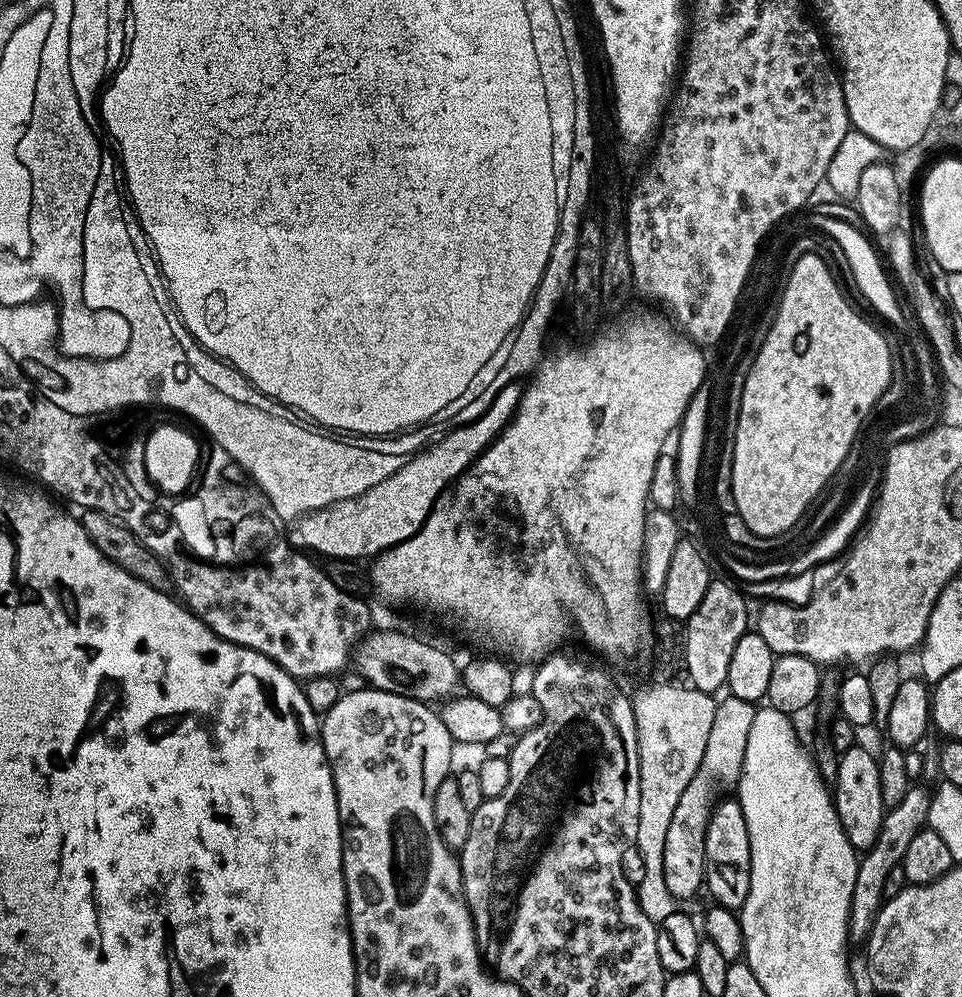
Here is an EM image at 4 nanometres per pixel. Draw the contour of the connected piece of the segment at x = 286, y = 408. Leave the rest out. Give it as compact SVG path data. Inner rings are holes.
M152 258L147 261L146 267L150 273L150 279L156 284L156 291L160 294L160 301L164 303L165 314L171 320L172 327L175 328L177 333L186 332L190 336L192 344L196 346L197 359L217 364L217 366L225 368L230 376L240 377L241 382L245 383L253 392L256 392L258 396L279 408L283 416L294 419L294 426L298 430L313 435L315 440L343 444L345 447L356 448L356 450L362 450L362 452L388 456L388 460L400 460L400 468L406 470L412 463L415 463L416 459L421 459L423 455L427 455L427 452L432 452L440 447L440 444L445 443L451 436L455 435L455 432L461 432L464 428L471 427L478 422L471 420L471 418L459 420L459 416L436 416L436 412L432 412L432 416L414 418L412 422L402 422L386 432L380 432L380 448L384 448L384 452L380 452L380 448L372 448L372 440L376 440L376 436L372 436L372 432L364 432L364 440L360 440L360 436L356 436L356 432L352 432L352 436L340 436L340 432L332 432L332 428L320 428L320 424L312 424L307 420L302 420L300 419L300 408L292 408L292 404L280 400L280 396L276 396L272 392L264 392L264 388L260 388L260 384L256 384L256 380L252 380L252 376L248 376L248 372L244 372L244 368L240 368L240 364L232 364L232 360L228 360L228 356L220 356L220 352L216 352L216 348L208 348L208 344L204 344L204 340L200 340L200 336L196 336L196 332L192 332L192 324L188 324L188 320L184 320L184 312L180 312L180 304L176 304L176 296L172 296L172 280L168 280L168 272L164 272L163 262L158 262Z

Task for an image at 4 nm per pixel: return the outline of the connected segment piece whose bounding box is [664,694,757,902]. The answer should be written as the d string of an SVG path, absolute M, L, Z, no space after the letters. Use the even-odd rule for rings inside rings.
M728 694L725 695L725 700L721 699L716 705L716 713L714 714L714 726L710 726L710 738L706 738L706 754L702 754L702 762L698 774L694 774L694 778L690 778L690 786L686 786L686 790L682 790L682 798L678 798L678 807L674 810L674 818L670 818L670 830L666 830L666 854L664 855L664 873L666 874L666 886L670 890L670 894L678 902L688 900L696 891L701 891L704 884L704 855L706 854L706 830L708 823L712 817L712 809L717 803L718 795L716 796L716 783L719 782L720 776L729 776L732 782L739 781L740 771L742 770L742 762L746 758L746 738L750 738L750 725L754 722L754 714L756 713L757 705L751 700L743 700L737 696Z

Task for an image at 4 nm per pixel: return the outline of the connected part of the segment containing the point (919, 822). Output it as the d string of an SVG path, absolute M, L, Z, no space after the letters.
M920 786L910 787L902 802L898 802L893 808L885 811L882 830L878 830L878 838L874 846L859 857L858 878L854 882L854 894L850 902L850 918L848 919L848 938L853 945L863 945L872 933L876 915L880 913L880 907L884 905L886 899L884 887L890 870L894 870L894 866L903 864L910 842L914 842L914 838L928 823L932 797L928 792L924 793L917 787Z

